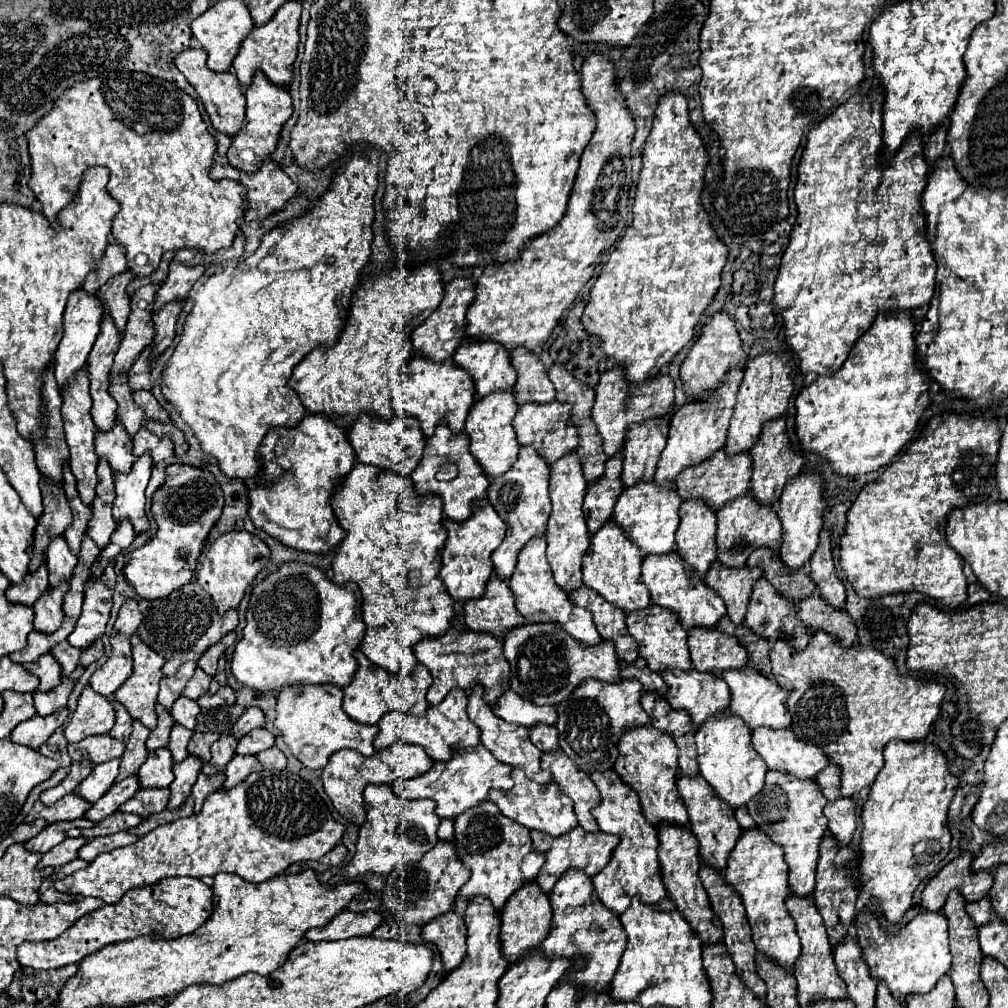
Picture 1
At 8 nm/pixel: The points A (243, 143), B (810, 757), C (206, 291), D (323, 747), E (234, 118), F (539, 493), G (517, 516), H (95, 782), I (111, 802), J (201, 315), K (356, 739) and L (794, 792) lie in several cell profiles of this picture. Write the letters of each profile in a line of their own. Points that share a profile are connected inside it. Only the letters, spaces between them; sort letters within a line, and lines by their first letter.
A
B
C J
D K
E
F G
H
I
L

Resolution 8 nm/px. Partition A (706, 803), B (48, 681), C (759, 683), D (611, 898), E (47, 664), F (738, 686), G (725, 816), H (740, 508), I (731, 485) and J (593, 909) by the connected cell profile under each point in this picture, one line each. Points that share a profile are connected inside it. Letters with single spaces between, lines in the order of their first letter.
A G
B E
C F
D
H
I
J

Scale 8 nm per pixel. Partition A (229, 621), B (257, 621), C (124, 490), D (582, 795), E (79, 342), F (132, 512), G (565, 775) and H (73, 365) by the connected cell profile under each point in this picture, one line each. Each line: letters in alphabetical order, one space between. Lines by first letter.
A
B
C F
D G
E H

